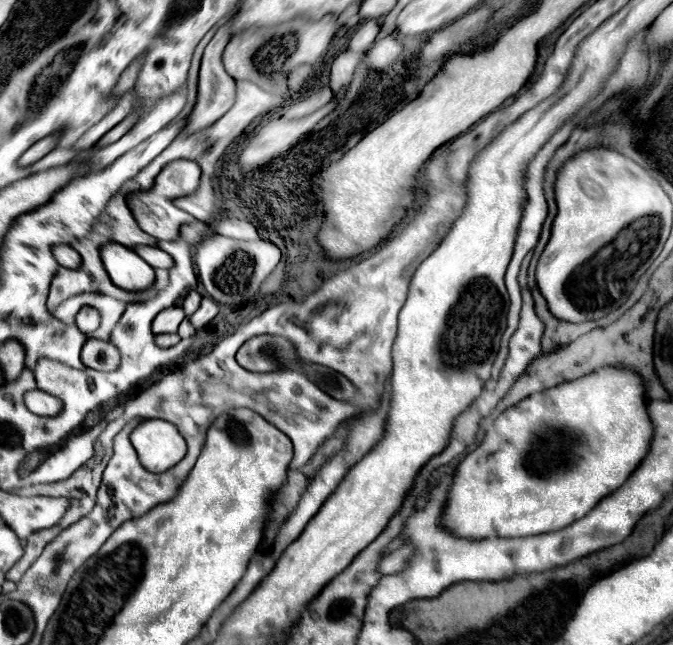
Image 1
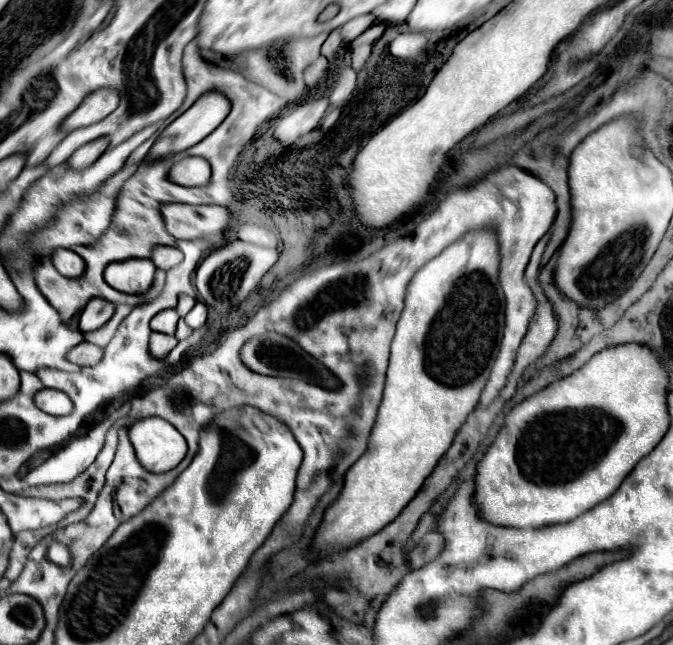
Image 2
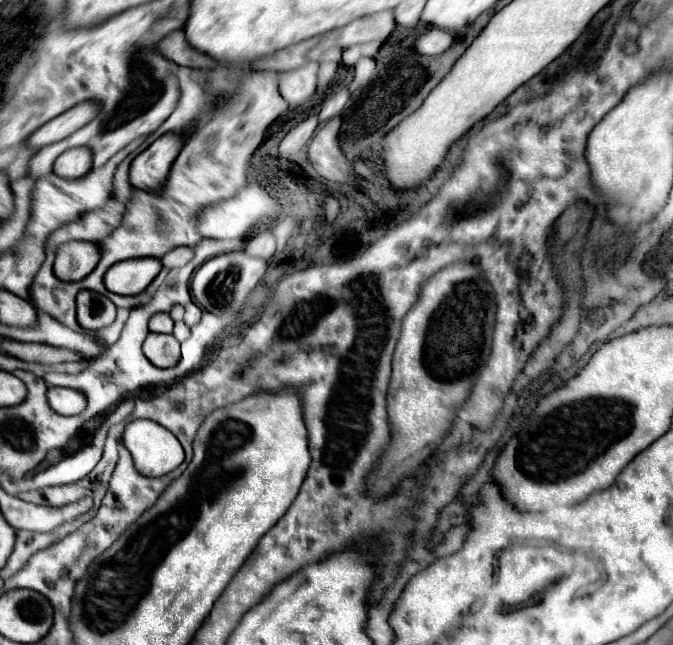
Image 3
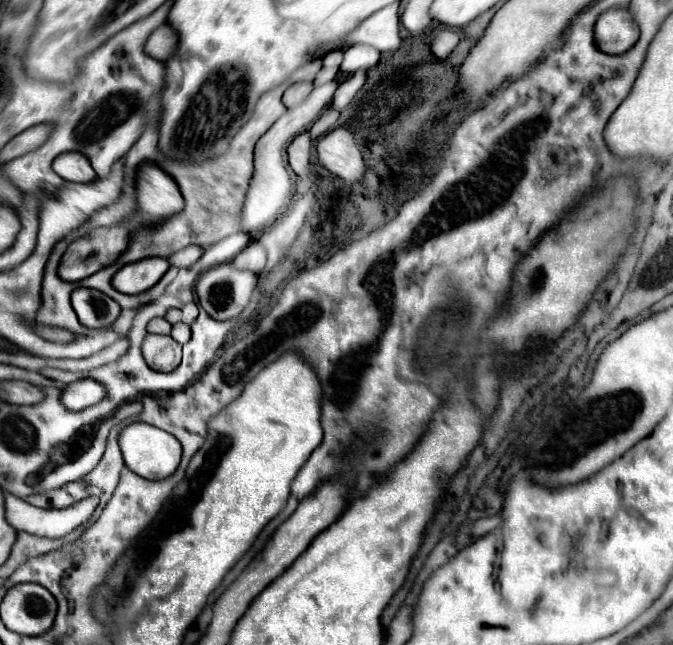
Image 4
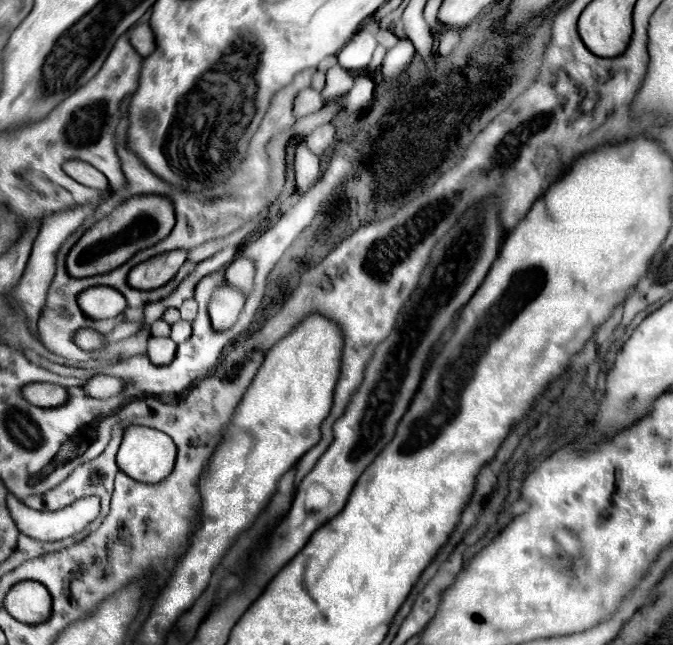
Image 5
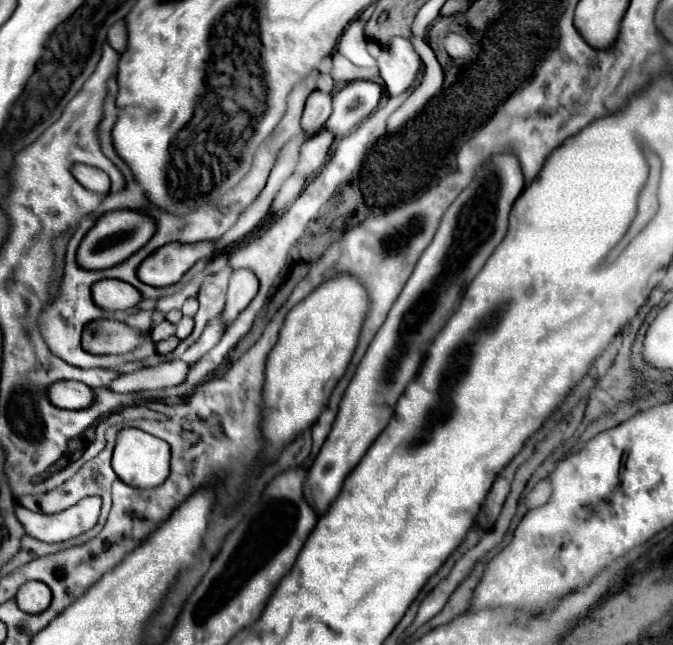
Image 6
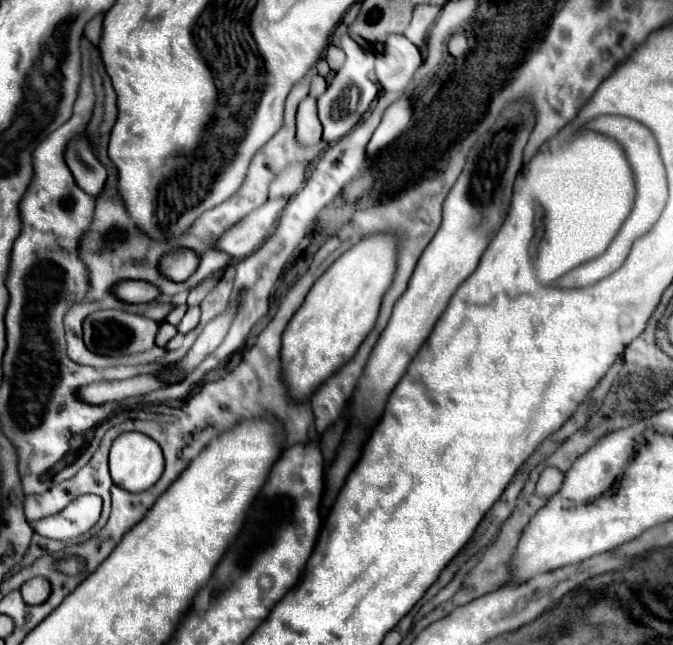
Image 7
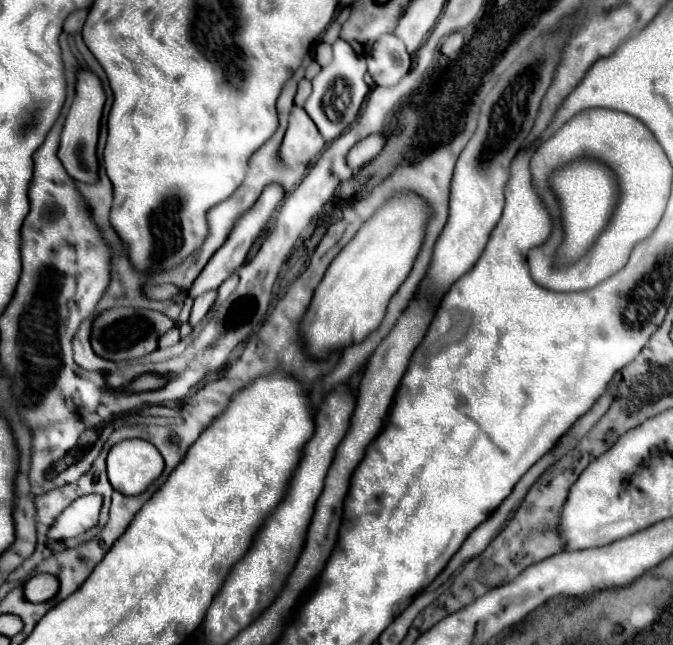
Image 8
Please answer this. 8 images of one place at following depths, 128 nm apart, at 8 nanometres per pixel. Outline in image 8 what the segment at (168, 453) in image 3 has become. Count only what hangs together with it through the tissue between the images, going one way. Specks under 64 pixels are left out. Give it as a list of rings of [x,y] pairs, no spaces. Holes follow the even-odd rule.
[[[128,438],[108,452],[108,476],[118,492],[136,496],[144,492],[164,470],[160,452],[146,440]]]

